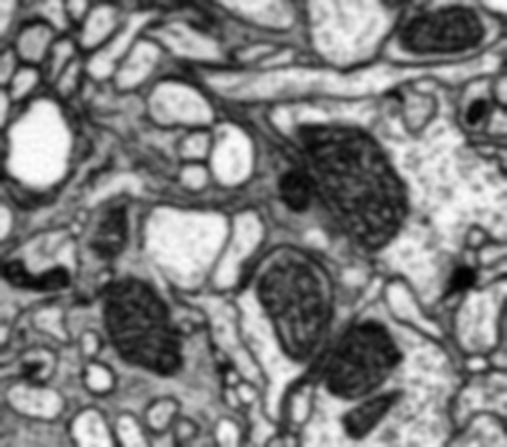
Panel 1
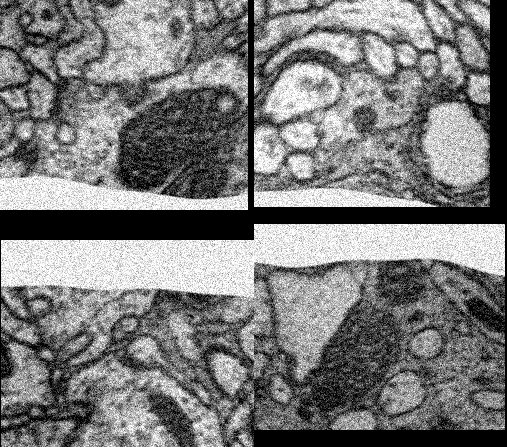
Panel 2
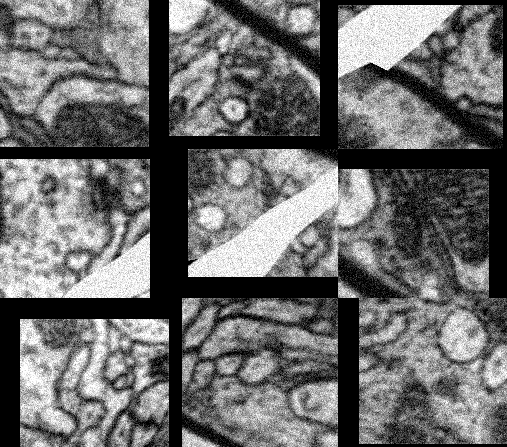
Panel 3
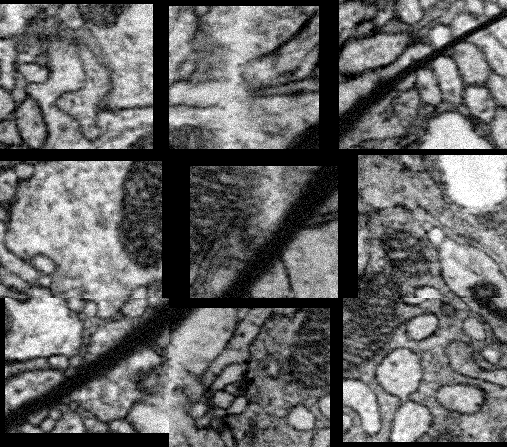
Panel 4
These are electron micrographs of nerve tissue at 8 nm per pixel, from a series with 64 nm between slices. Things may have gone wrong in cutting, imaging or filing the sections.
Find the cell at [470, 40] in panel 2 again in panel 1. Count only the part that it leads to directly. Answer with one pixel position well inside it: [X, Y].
[33, 42]

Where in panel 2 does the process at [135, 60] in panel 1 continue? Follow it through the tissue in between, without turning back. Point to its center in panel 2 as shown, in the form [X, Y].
[378, 56]

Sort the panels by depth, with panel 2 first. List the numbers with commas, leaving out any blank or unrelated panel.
2, 3, 4, 1

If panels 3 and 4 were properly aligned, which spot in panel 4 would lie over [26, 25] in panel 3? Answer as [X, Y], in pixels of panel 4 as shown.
[267, 67]

